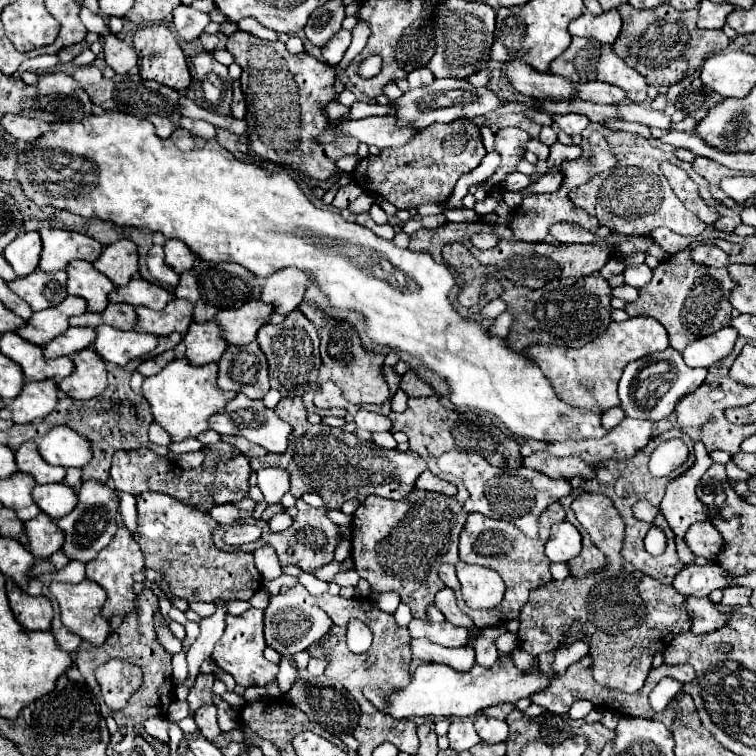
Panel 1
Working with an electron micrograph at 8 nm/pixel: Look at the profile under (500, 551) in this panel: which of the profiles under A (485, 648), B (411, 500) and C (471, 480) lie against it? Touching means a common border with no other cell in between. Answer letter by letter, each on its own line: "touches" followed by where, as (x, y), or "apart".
A: touches (491, 625)
B: touches (459, 537)
C: touches (515, 523)

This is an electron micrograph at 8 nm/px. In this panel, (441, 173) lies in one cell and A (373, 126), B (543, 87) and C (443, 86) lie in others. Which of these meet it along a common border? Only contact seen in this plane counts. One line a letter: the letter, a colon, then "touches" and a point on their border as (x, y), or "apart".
A: touches (399, 146)
B: apart
C: touches (448, 122)

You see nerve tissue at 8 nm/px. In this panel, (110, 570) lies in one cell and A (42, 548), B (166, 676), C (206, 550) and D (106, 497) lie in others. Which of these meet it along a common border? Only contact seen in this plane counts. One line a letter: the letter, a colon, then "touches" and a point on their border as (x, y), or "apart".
A: apart
B: touches (135, 607)
C: touches (140, 550)
D: touches (104, 547)

